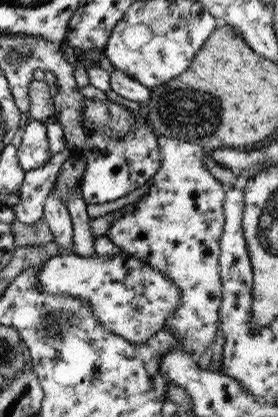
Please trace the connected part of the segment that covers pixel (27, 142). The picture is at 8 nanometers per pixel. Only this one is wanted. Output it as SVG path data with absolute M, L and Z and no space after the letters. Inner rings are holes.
M27 118L22 123L23 135L16 148L16 158L24 172L43 167L51 159L45 124L45 121Z

